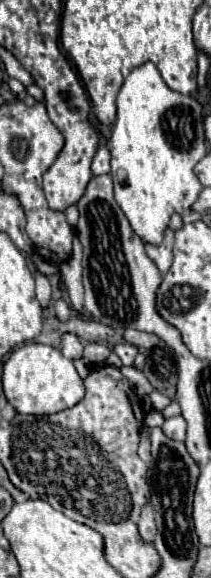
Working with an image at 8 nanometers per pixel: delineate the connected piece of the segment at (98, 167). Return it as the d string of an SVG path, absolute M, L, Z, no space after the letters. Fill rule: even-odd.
M100 147L94 161L92 161L92 173L104 175L108 171L110 171L110 151L108 151L108 147Z

